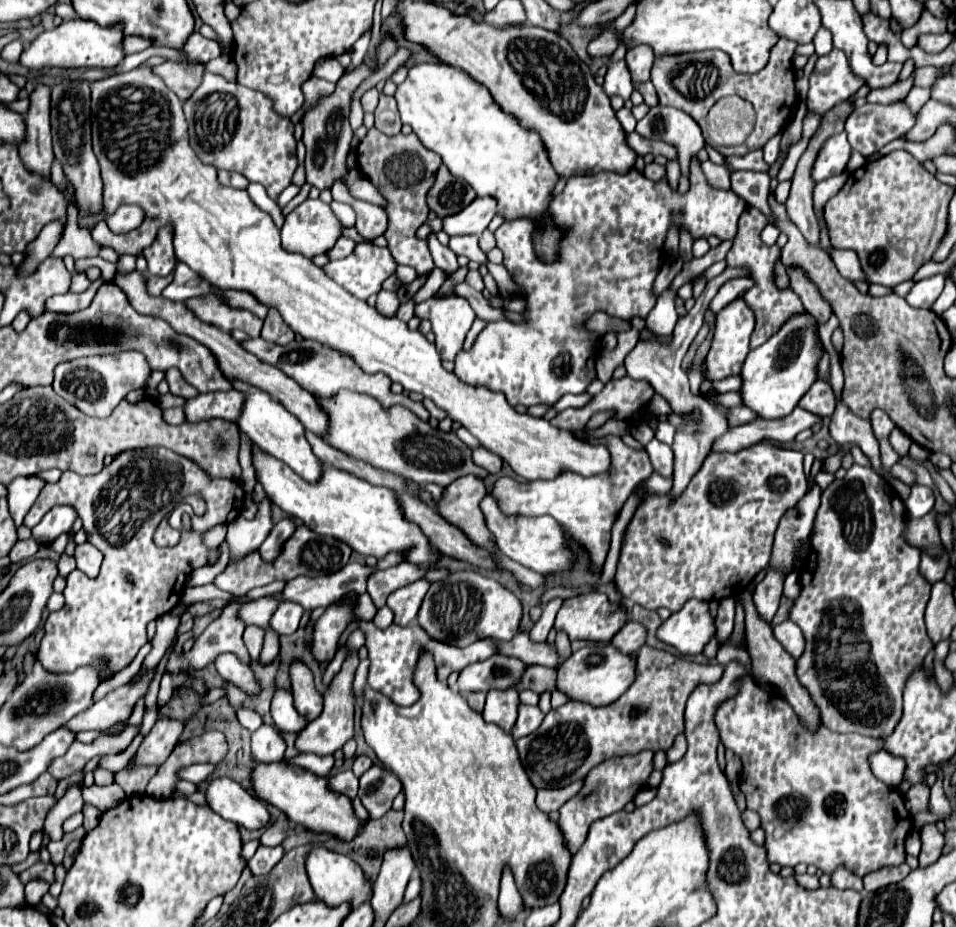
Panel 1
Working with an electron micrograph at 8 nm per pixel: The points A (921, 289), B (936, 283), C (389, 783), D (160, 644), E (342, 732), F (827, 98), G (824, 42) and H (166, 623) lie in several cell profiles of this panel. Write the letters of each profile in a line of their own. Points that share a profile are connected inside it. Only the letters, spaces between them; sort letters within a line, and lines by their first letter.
A B
C
D H
E
F
G

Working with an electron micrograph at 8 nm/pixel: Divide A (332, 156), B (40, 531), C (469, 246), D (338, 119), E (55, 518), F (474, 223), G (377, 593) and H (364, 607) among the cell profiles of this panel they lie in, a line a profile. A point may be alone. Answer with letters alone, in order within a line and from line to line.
A D
B E
C
F
G
H

